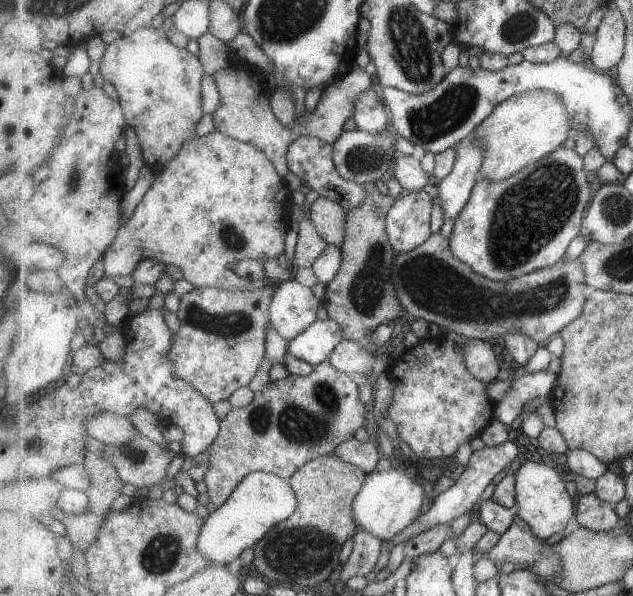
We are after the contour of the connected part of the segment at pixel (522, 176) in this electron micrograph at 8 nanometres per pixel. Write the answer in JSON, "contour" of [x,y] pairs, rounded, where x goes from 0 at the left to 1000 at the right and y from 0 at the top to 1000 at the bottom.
{"contour":[[[885,247],[880,253],[861,262],[861,265],[844,275],[833,279],[826,287],[817,289],[799,302],[769,304],[766,299],[757,300],[749,314],[749,322],[741,341],[736,342],[731,356],[724,361],[722,367],[719,367],[717,384],[709,399],[714,426],[730,440],[735,440],[742,450],[747,450],[755,460],[782,471],[812,470],[847,456],[848,453],[877,445],[891,433],[893,426],[896,426],[896,419],[899,419],[899,413],[902,413],[902,406],[905,406],[908,398],[915,396],[918,391],[924,362],[935,341],[935,332],[940,329],[938,317],[934,315],[932,309],[935,299],[937,294],[934,290],[930,292],[921,285],[921,265],[918,265],[908,252]]]}

